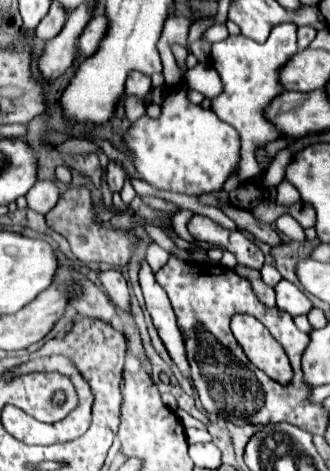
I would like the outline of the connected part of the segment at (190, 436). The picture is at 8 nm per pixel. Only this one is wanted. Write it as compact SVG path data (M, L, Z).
M190 428L190 430L186 430L186 440L188 440L188 444L210 442L212 436L208 434L208 430L196 430L196 428Z

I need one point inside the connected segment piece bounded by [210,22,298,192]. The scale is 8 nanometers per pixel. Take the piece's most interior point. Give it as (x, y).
(249, 71)

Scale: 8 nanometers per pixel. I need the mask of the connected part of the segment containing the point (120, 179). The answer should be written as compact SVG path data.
M110 162L108 164L108 190L116 194L120 192L122 186L124 186L124 170L116 162Z

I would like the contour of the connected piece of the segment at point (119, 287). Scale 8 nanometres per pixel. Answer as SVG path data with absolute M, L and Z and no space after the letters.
M106 270L106 272L100 272L100 282L104 286L104 292L110 296L110 300L124 308L124 310L130 310L130 296L128 296L128 284L126 284L126 278L122 276L120 270Z

